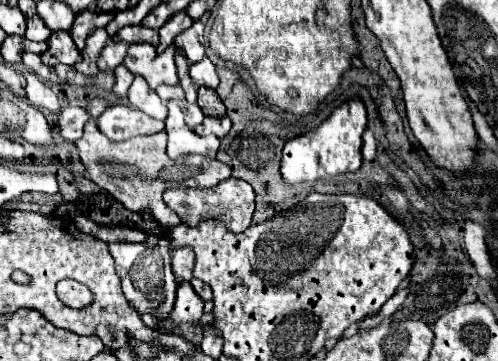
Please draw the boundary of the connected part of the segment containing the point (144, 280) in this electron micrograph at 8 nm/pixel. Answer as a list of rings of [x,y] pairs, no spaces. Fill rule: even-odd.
[[[150,236],[144,246],[126,244],[126,242],[114,242],[110,244],[114,262],[116,262],[116,274],[122,280],[122,292],[126,300],[136,308],[140,316],[152,316],[154,322],[162,322],[172,312],[172,306],[176,302],[176,278],[172,274],[170,266],[170,252],[168,244],[164,240],[158,240],[158,236]]]

